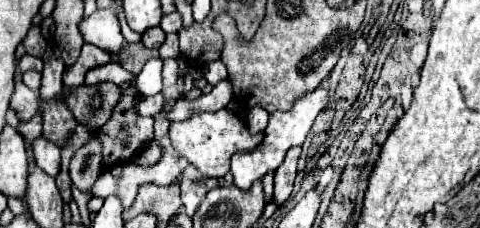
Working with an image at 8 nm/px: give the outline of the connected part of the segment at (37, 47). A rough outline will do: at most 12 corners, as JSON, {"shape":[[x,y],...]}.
{"shape":[[33,25],[23,39],[29,55],[41,57],[47,39],[41,35],[41,27]]}

